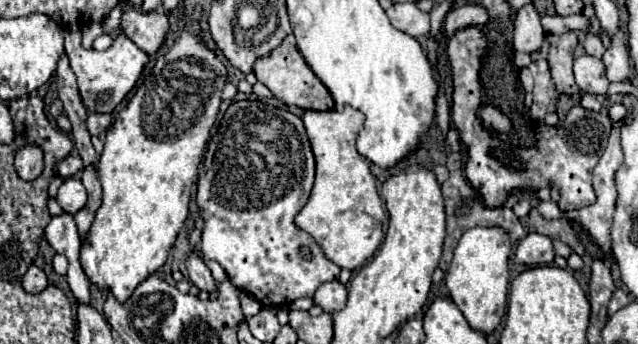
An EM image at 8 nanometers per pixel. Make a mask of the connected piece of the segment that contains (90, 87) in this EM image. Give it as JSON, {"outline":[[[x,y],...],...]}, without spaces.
{"outline":[[[78,24],[76,25],[65,28],[64,48],[66,48],[66,54],[70,58],[70,66],[78,78],[80,98],[82,98],[88,112],[110,114],[138,82],[138,78],[148,62],[148,54],[142,52],[132,40],[128,40],[122,34],[118,34],[114,38],[114,44],[104,52],[96,52],[94,48],[86,50],[86,48],[82,48],[81,31],[78,30]]]}

